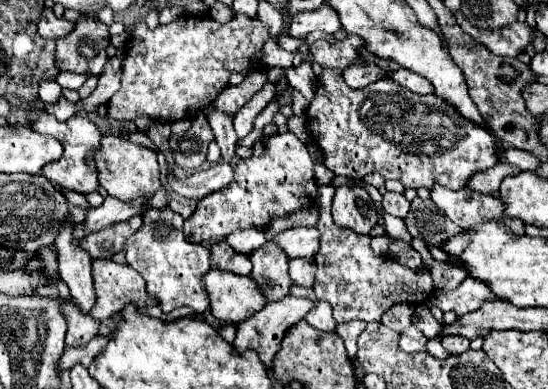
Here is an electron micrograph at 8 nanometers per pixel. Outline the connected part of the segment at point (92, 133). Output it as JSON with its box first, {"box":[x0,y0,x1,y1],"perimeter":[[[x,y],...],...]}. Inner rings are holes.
{"box":[28,112,102,194],"perimeter":[[[32,112],[28,118],[32,120],[32,128],[36,132],[54,136],[64,146],[64,156],[54,164],[46,164],[46,168],[42,168],[42,174],[64,190],[74,190],[80,194],[98,190],[98,168],[94,166],[94,150],[100,146],[102,140],[102,132],[98,130],[98,126],[82,116],[72,116],[66,122],[60,122],[48,112]]]}

